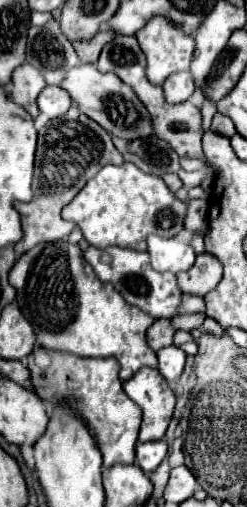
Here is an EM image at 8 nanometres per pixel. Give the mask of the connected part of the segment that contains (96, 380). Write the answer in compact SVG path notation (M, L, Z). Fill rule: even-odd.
M37 346L35 352L31 352L27 368L31 372L31 384L35 394L53 404L53 406L69 406L77 412L77 416L87 424L87 428L91 430L97 448L103 454L103 466L111 468L113 464L121 462L121 464L131 464L135 460L135 442L139 436L139 426L141 426L141 412L137 408L135 402L131 402L127 398L127 394L121 388L121 380L119 380L119 364L115 358L79 358L79 356L71 356L65 352L51 352L47 348Z

